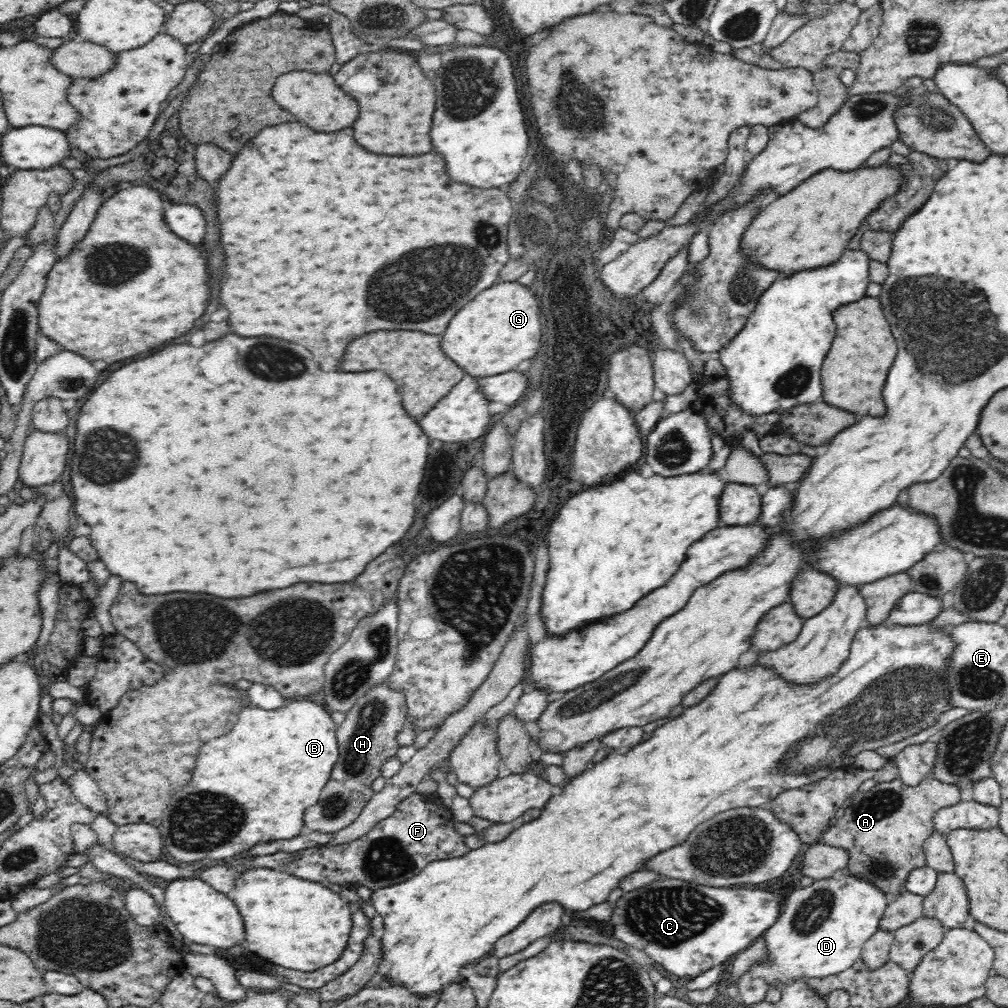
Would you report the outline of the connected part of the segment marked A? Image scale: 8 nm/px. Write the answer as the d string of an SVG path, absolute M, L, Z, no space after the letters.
M932 776L925 778L913 787L904 785L899 778L890 782L868 784L865 789L858 790L850 798L850 804L845 808L842 818L837 818L836 824L823 832L821 841L848 851L848 864L844 870L848 875L854 875L862 881L868 881L880 889L889 899L894 898L906 891L905 884L909 872L926 865L923 844L934 833L932 820L936 812L941 808L958 804L961 800L960 787L940 782Z

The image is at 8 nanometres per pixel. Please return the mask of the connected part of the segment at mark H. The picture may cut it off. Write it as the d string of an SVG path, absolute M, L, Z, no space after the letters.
M386 682L376 685L364 696L361 696L356 704L345 714L345 720L337 726L337 741L339 746L339 757L331 770L324 788L321 790L319 804L308 807L304 811L304 822L306 832L318 830L318 832L338 832L358 818L363 811L365 804L375 793L372 791L372 782L380 776L380 766L386 762L388 756L396 754L398 743L396 743L396 734L400 733L406 726L406 703L402 691L390 689Z

